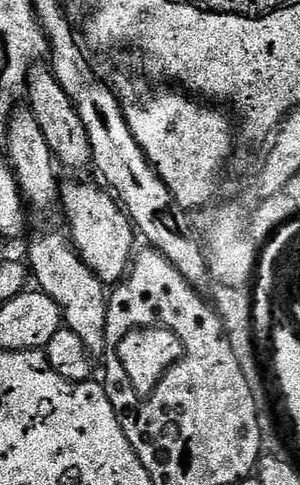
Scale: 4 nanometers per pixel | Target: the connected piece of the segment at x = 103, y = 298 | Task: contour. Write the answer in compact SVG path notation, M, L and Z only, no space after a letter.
M54 230L51 234L42 234L30 246L30 258L28 257L28 270L36 281L37 289L47 294L52 300L56 300L58 307L62 309L62 320L65 329L76 332L80 340L84 340L87 350L91 355L102 356L106 353L106 321L108 320L108 290L98 273L78 254L78 249L70 241L65 233Z

